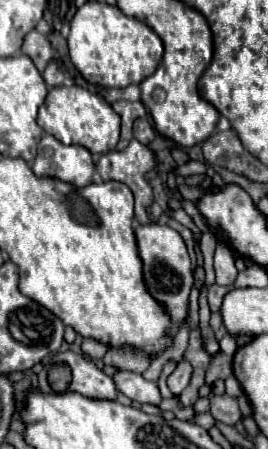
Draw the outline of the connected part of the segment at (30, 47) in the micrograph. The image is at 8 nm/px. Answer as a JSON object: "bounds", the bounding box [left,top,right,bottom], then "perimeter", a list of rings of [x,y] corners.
{"bounds":[21,31,53,73],"perimeter":[[[31,31],[25,37],[21,51],[35,63],[35,67],[39,69],[39,73],[43,73],[45,67],[47,67],[47,63],[53,59],[53,49],[51,49],[47,37],[41,35],[39,31]]]}

